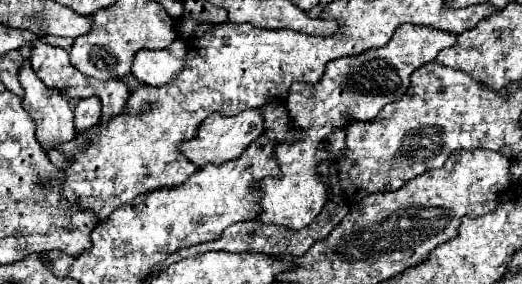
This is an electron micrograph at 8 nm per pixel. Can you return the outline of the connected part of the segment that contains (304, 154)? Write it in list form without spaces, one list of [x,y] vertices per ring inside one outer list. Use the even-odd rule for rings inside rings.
[[[401,24],[383,48],[371,48],[361,54],[329,62],[323,78],[313,86],[293,84],[285,98],[289,132],[283,140],[275,142],[279,174],[273,178],[263,178],[259,184],[261,214],[257,214],[257,220],[263,224],[281,224],[293,230],[309,226],[327,202],[327,186],[319,178],[317,168],[321,162],[331,160],[325,142],[329,140],[333,130],[345,126],[349,118],[375,118],[385,104],[395,102],[405,94],[409,86],[409,76],[419,66],[423,66],[425,62],[433,62],[437,54],[443,48],[453,46],[455,40],[455,34],[443,30]]]

